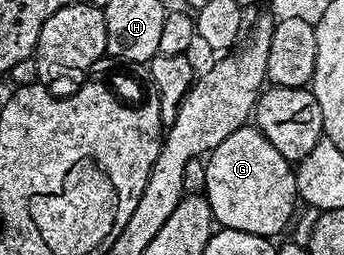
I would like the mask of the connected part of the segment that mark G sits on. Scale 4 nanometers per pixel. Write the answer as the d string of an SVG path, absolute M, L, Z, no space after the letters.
M246 124L231 136L225 137L225 140L210 152L206 164L205 197L209 200L213 216L220 227L270 239L274 239L275 234L286 228L287 221L295 210L295 202L297 203L295 171L292 163L288 162L285 156L281 156L281 152L277 152L273 144L269 144L269 140L260 132L258 126Z

